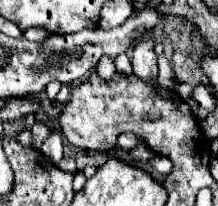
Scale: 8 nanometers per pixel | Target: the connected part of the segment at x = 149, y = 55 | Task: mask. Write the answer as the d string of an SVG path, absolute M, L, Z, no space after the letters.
M141 40L135 44L131 64L133 64L133 72L143 82L153 84L157 80L159 70L157 70L157 54L153 50L153 40Z

